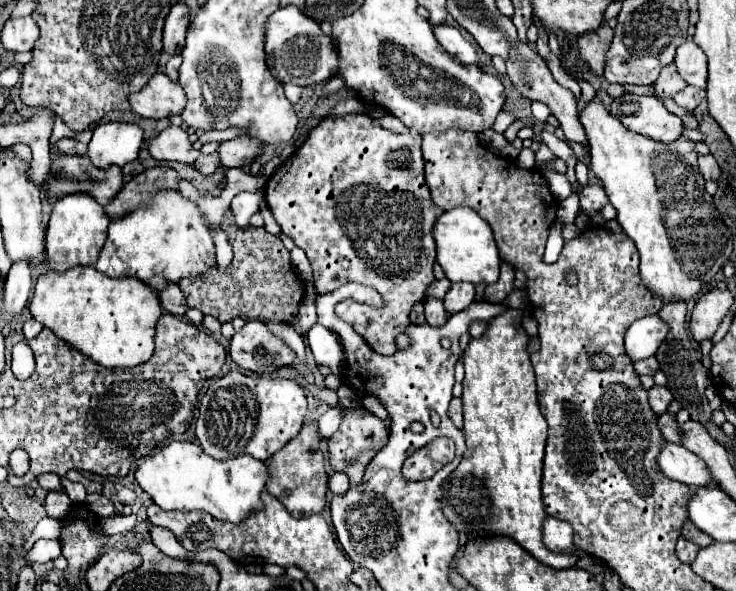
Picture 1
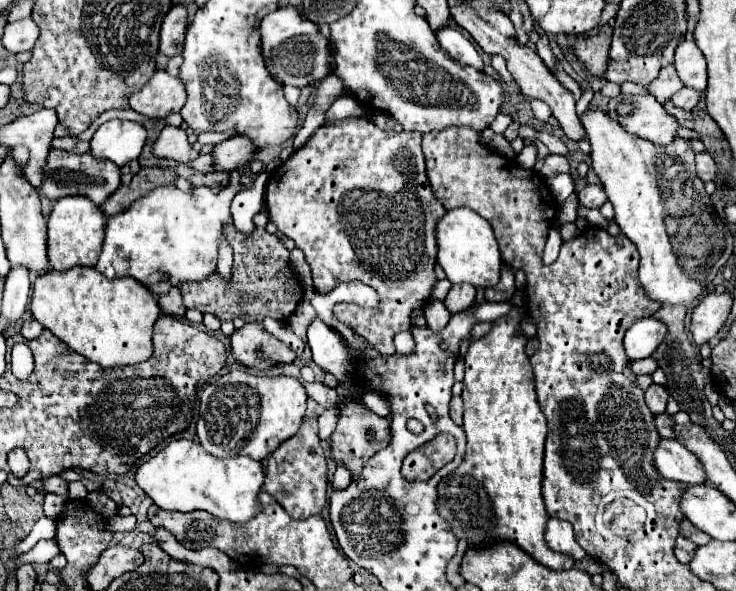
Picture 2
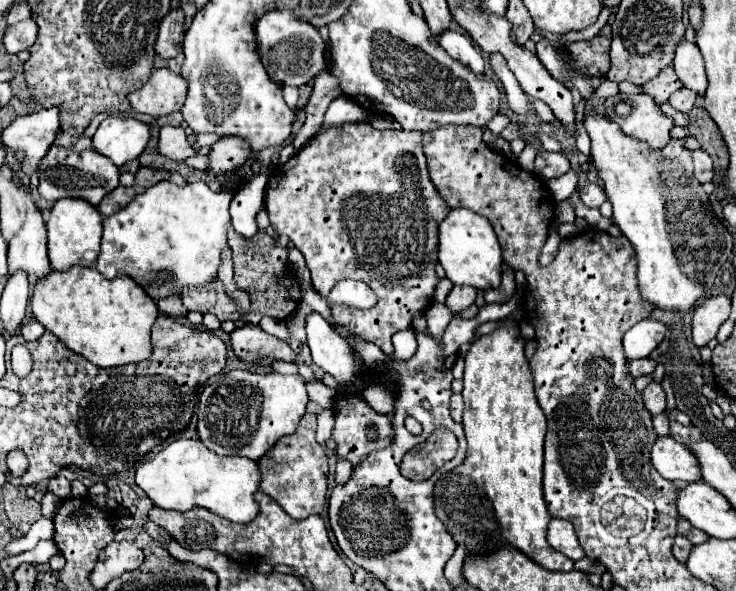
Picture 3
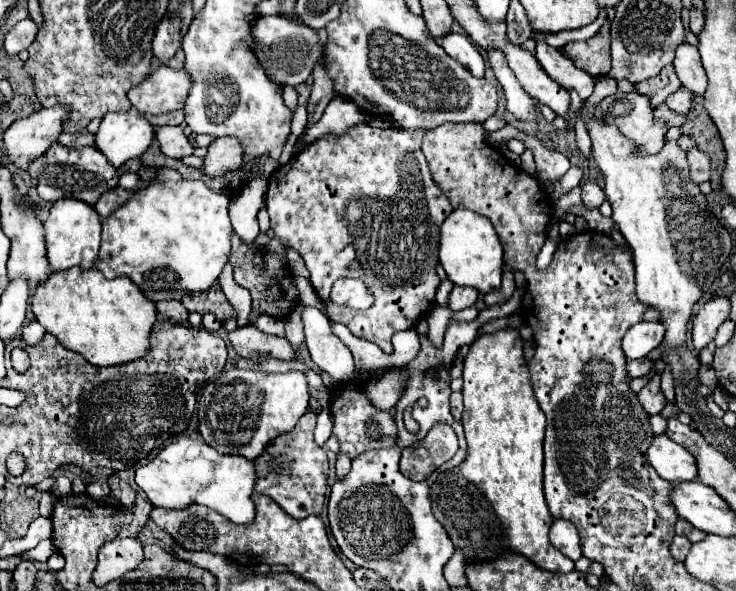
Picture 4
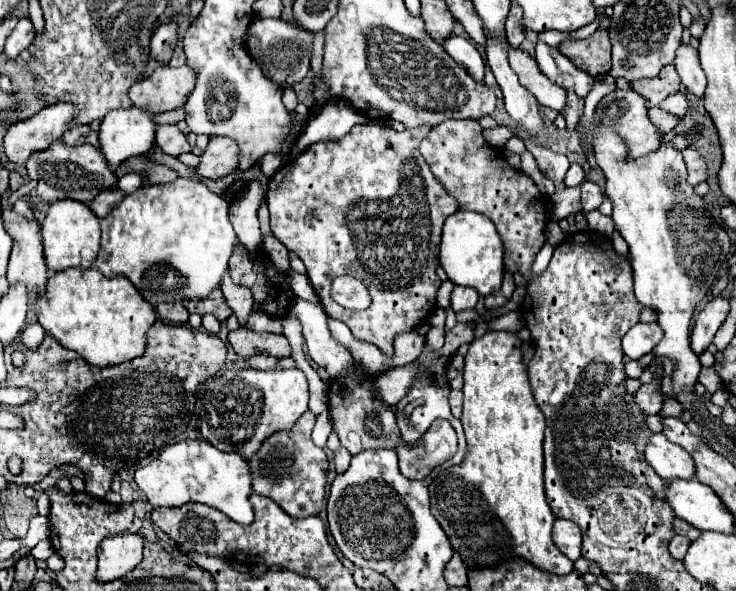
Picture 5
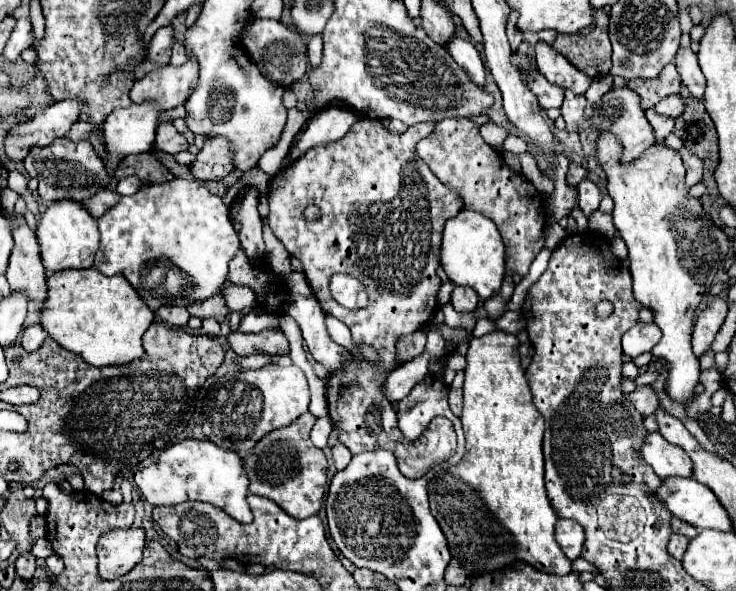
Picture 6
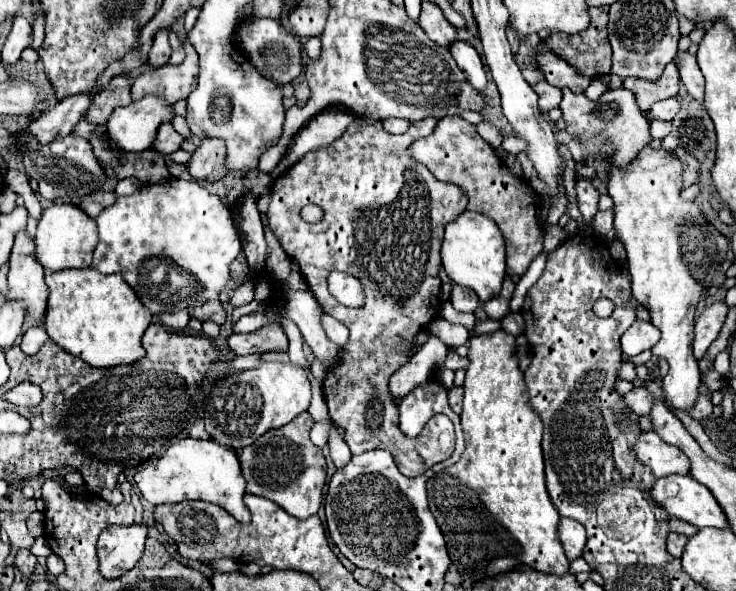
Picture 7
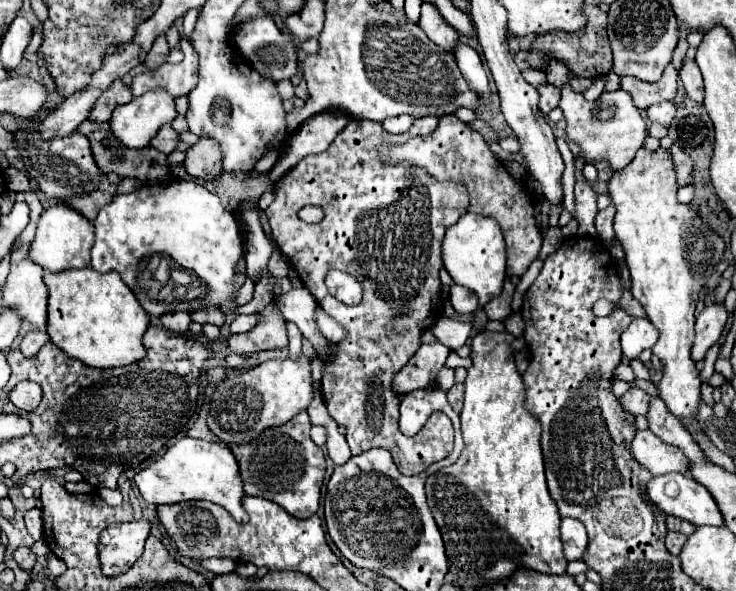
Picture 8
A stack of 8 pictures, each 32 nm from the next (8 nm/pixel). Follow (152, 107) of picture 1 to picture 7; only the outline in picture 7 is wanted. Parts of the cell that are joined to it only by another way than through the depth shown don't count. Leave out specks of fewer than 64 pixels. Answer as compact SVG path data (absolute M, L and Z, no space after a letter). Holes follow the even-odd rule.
M184 40L186 60L178 66L164 64L158 70L148 70L134 78L132 84L132 98L138 100L146 94L164 94L168 102L174 104L180 98L188 98L192 88L196 88L198 80L198 56L194 48Z

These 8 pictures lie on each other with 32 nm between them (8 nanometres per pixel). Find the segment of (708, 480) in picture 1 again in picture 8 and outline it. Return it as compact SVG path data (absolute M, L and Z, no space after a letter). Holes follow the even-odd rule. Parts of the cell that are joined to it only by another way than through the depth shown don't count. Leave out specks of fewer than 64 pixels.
M648 430L636 432L630 450L632 456L654 476L668 472L686 472L684 468L684 464L688 464L686 454L680 448L662 442L656 434Z

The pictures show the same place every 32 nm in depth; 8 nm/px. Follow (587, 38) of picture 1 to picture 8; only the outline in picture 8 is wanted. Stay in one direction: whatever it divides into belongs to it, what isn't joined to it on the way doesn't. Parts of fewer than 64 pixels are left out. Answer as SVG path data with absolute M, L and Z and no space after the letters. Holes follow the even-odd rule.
M584 6L582 14L586 16L586 26L576 32L548 32L544 36L536 36L526 54L526 62L536 70L546 70L548 60L558 60L570 70L570 76L600 78L608 74L612 68L612 52L606 36L606 12L598 6Z

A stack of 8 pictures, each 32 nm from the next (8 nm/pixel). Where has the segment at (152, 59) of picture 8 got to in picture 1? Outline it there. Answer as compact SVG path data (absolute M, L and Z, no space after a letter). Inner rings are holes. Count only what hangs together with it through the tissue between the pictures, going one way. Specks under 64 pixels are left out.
M178 2L170 8L170 14L166 16L164 22L164 32L162 32L162 52L164 54L180 54L184 48L184 38L186 38L186 30L188 30L188 20L190 10L186 4Z

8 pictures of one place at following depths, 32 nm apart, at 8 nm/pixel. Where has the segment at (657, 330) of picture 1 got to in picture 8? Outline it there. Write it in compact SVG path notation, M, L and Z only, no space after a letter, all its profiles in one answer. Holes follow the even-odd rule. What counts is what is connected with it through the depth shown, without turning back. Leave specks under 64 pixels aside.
M634 318L630 326L622 332L622 352L626 358L636 358L642 350L652 348L658 340L658 332L654 330L648 318Z

